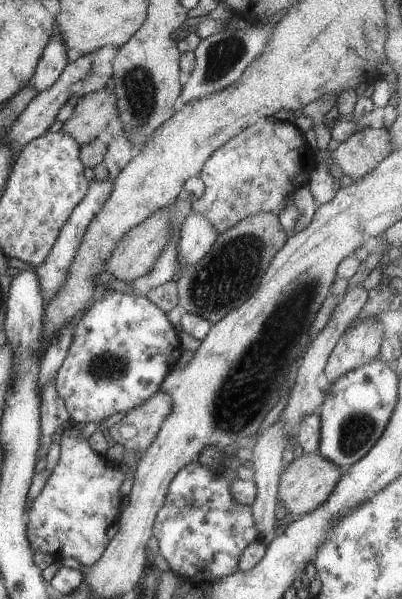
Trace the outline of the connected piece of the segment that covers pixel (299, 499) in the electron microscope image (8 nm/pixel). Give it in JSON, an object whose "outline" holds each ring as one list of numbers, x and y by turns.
{"outline":[[319,452,303,453,301,457,295,457,292,463,281,471,278,501,284,505,287,513,295,518,313,512,330,497,332,490,343,476,343,471,335,463,324,459]]}

